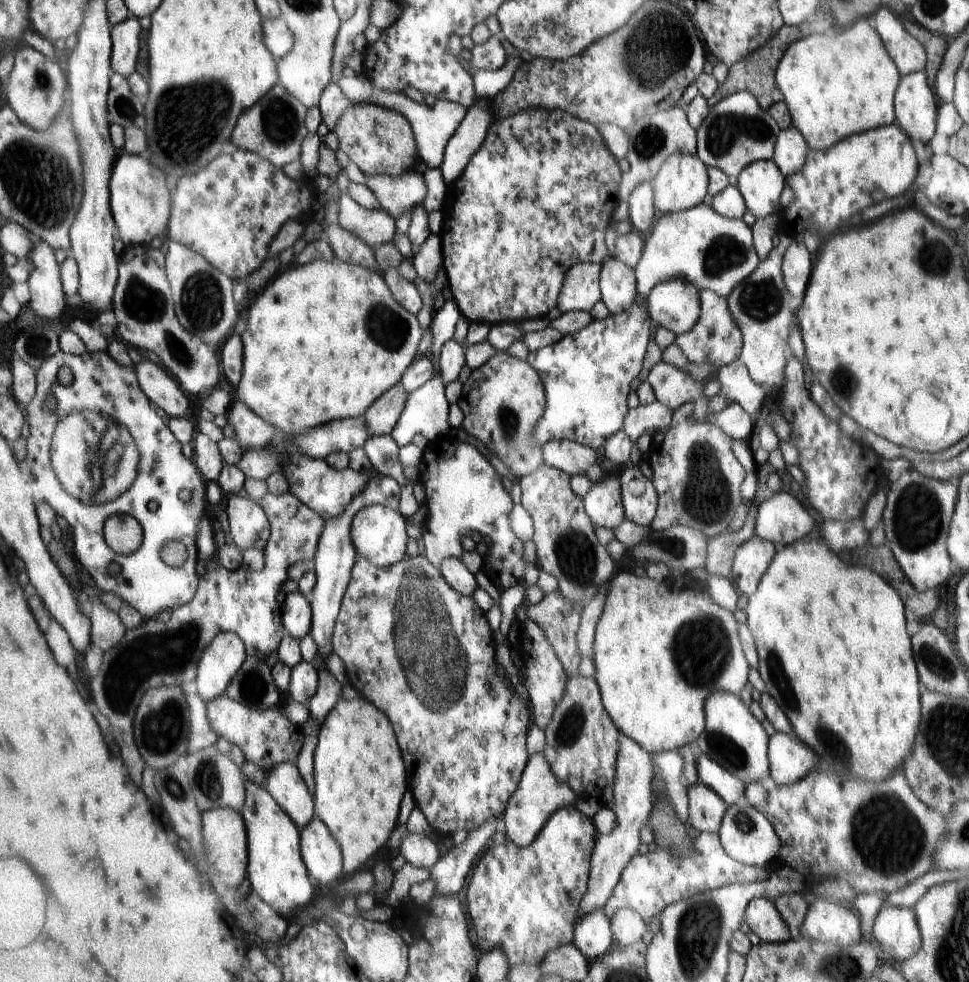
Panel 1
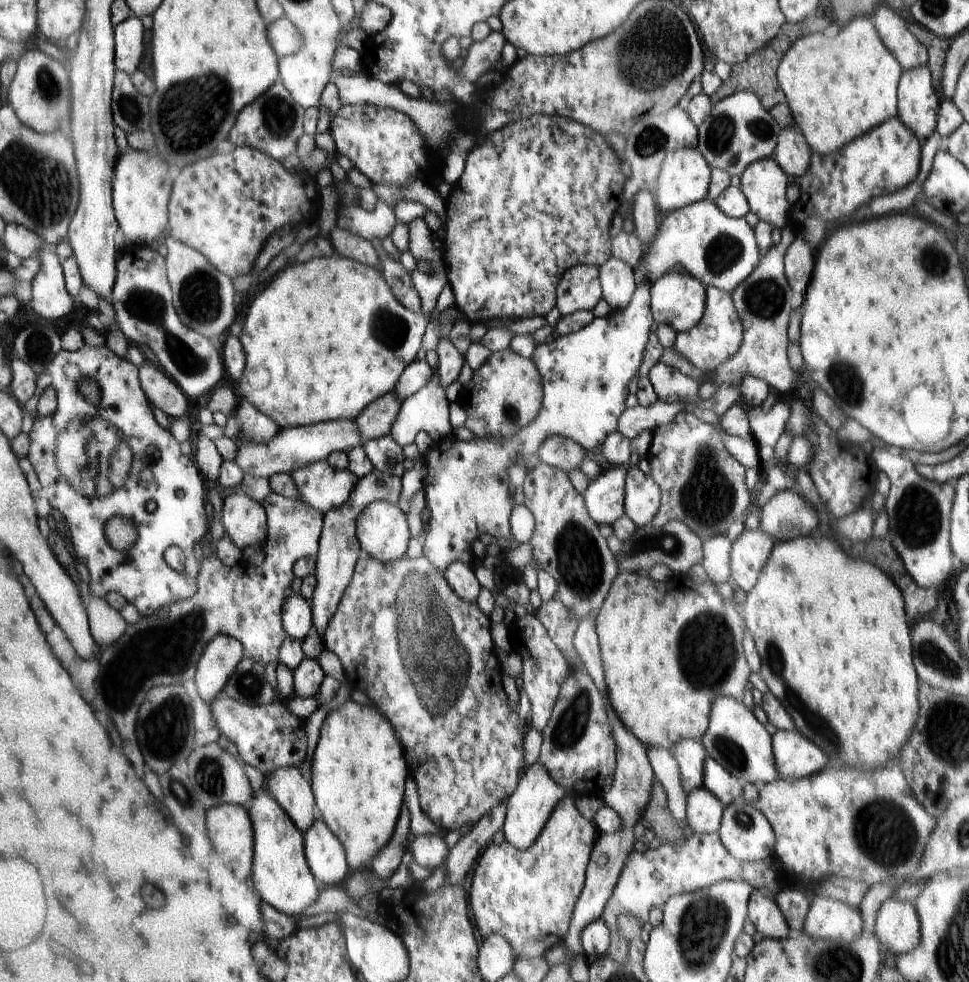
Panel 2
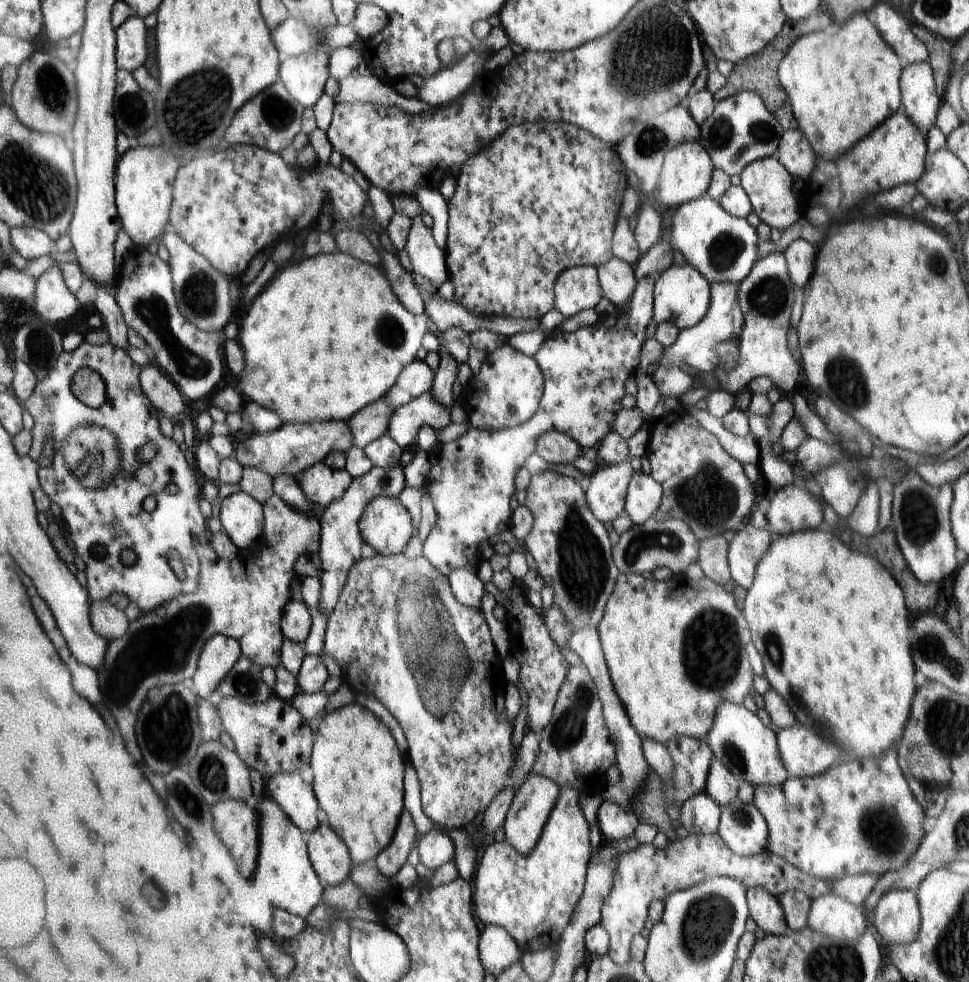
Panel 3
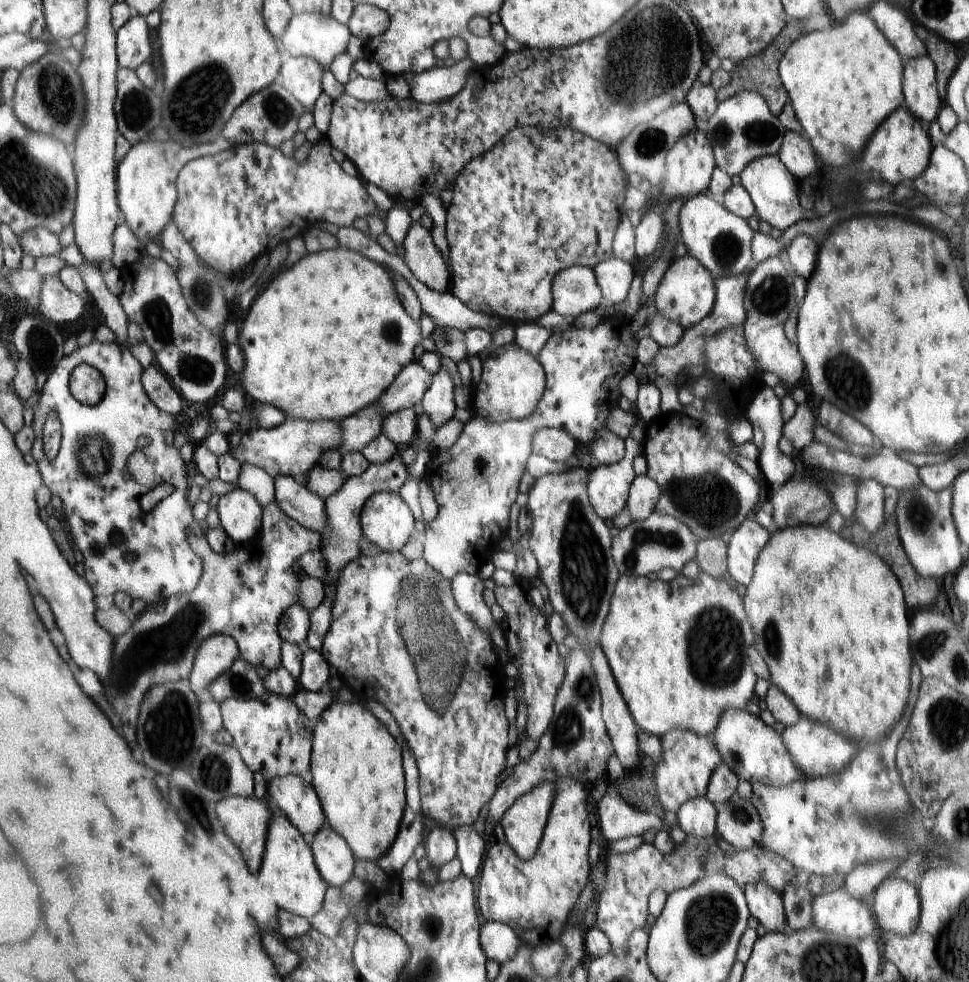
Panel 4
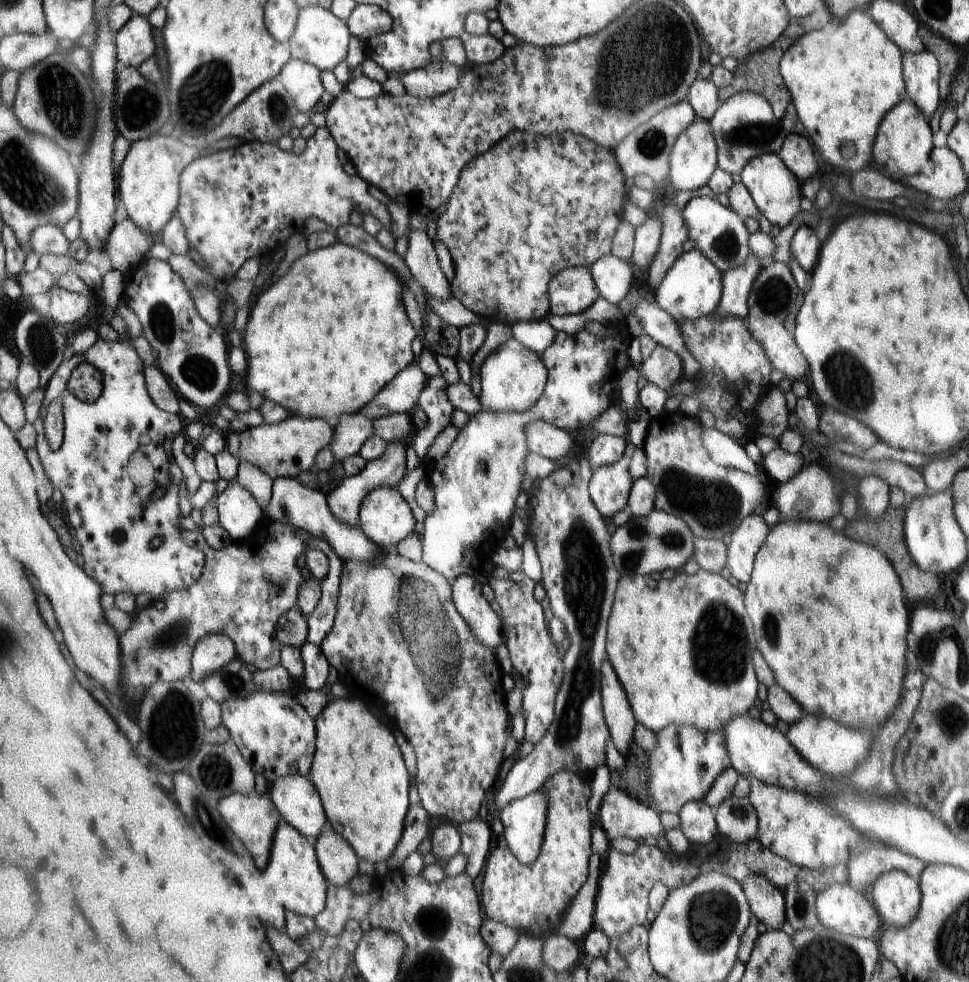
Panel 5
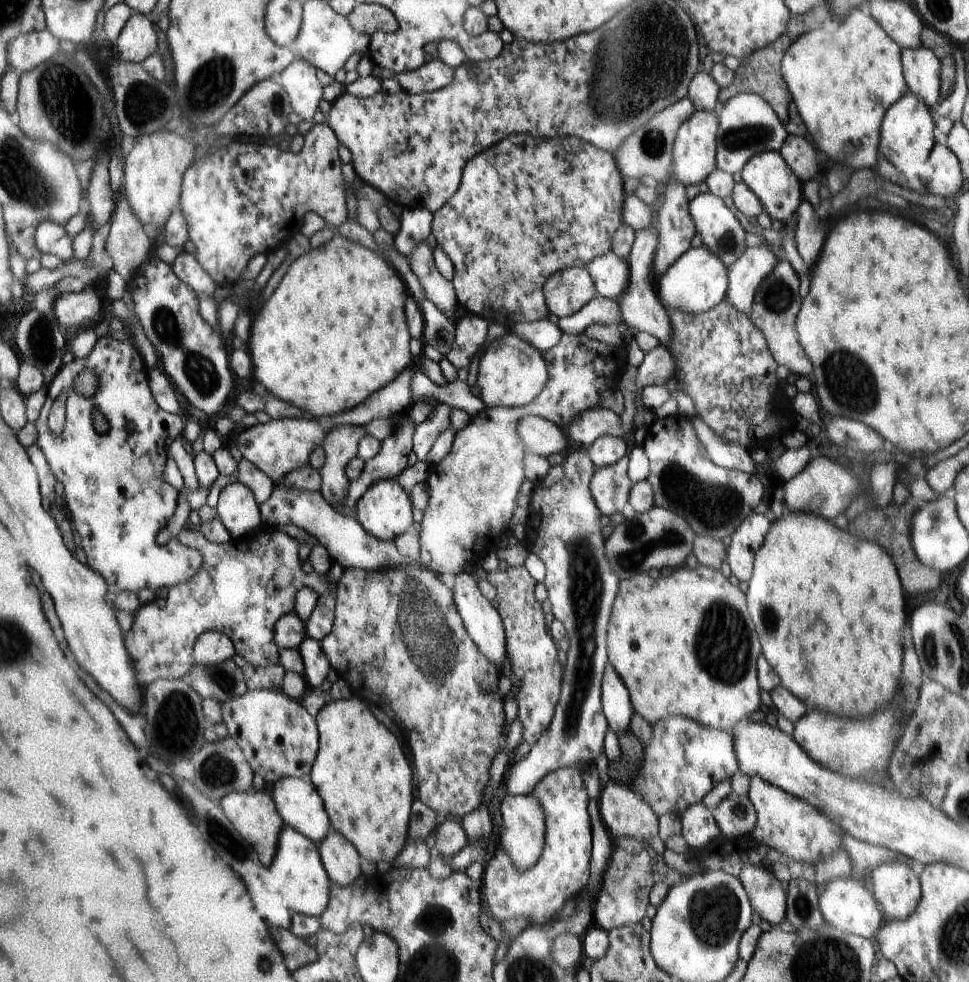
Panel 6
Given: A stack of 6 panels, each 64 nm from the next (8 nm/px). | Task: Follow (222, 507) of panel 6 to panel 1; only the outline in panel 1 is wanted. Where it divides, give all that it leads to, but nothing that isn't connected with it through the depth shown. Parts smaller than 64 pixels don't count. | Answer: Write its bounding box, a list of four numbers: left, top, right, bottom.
[226,495,270,551]

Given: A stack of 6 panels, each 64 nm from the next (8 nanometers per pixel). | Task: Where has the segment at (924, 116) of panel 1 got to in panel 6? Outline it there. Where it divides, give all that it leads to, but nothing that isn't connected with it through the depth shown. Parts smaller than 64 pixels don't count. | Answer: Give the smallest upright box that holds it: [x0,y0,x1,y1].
[902,45,941,109]

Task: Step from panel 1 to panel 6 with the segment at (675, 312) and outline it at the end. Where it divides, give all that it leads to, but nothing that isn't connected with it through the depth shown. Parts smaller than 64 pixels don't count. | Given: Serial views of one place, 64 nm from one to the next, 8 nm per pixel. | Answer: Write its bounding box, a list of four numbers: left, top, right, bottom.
[659,245,728,315]

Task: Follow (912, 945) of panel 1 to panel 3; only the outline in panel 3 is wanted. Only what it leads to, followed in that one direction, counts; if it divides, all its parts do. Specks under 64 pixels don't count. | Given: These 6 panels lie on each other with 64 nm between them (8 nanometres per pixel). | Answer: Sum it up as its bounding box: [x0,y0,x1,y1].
[871,891,920,946]

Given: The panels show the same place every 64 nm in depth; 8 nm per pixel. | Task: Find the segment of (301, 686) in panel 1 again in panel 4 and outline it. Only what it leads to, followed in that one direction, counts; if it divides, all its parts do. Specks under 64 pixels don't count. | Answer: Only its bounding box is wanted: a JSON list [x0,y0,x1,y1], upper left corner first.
[299,647,332,691]

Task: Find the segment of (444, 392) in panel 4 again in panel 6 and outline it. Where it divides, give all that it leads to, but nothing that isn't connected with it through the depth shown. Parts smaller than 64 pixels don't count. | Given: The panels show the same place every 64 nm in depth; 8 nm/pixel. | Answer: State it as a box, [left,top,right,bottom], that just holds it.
[413,397,453,461]

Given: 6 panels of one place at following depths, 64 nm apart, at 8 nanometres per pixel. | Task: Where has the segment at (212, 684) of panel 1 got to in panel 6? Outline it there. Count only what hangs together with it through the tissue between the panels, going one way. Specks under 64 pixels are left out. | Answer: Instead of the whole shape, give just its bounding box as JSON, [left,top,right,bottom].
[195,631,235,666]

